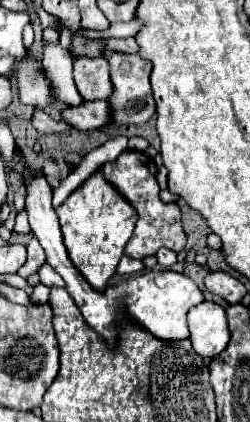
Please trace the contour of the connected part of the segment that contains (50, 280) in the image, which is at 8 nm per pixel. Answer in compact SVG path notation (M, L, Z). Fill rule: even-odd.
M43 264L43 266L41 266L39 278L41 278L41 282L43 282L45 286L49 286L49 288L65 288L63 278L61 278L49 264Z

